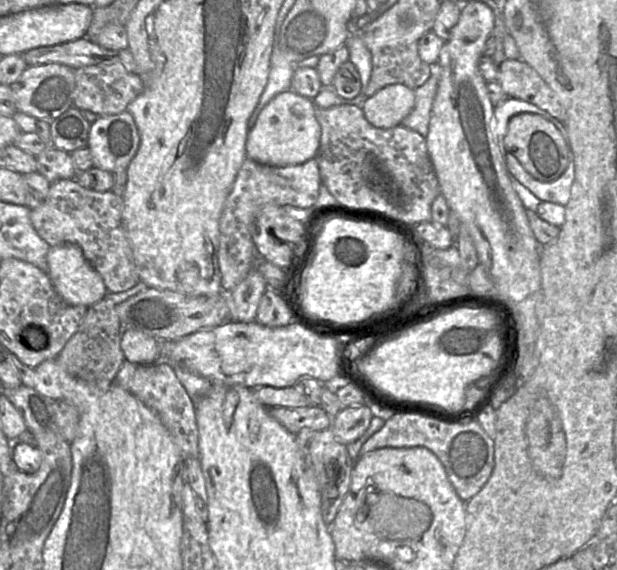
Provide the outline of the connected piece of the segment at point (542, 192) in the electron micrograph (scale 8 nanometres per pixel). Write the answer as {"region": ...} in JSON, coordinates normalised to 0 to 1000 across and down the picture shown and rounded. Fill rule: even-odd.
{"region":[[[921,263],[922,286],[912,305],[896,319],[878,319],[857,305],[838,277],[820,267],[820,286],[827,302],[870,347],[917,361],[925,342],[925,328],[932,312],[930,270]]]}

